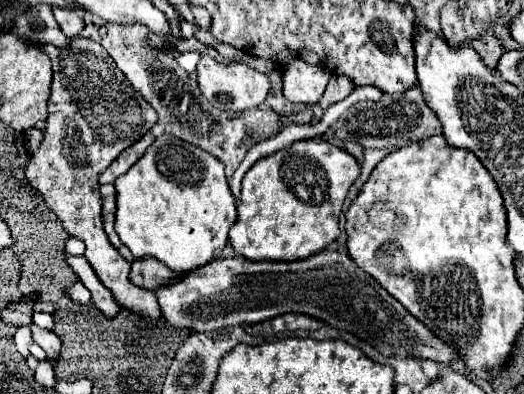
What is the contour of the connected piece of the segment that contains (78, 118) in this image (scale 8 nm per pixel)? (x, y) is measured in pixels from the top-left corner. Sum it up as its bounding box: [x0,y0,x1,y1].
[27,38,161,324]

